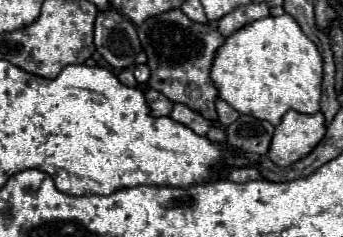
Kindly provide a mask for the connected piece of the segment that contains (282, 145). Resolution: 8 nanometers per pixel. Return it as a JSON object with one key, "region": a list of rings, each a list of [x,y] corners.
{"region":[[[287,111],[281,123],[275,127],[271,147],[267,157],[277,167],[287,167],[307,153],[323,139],[325,135],[325,119],[323,113],[301,115],[297,111]]]}

